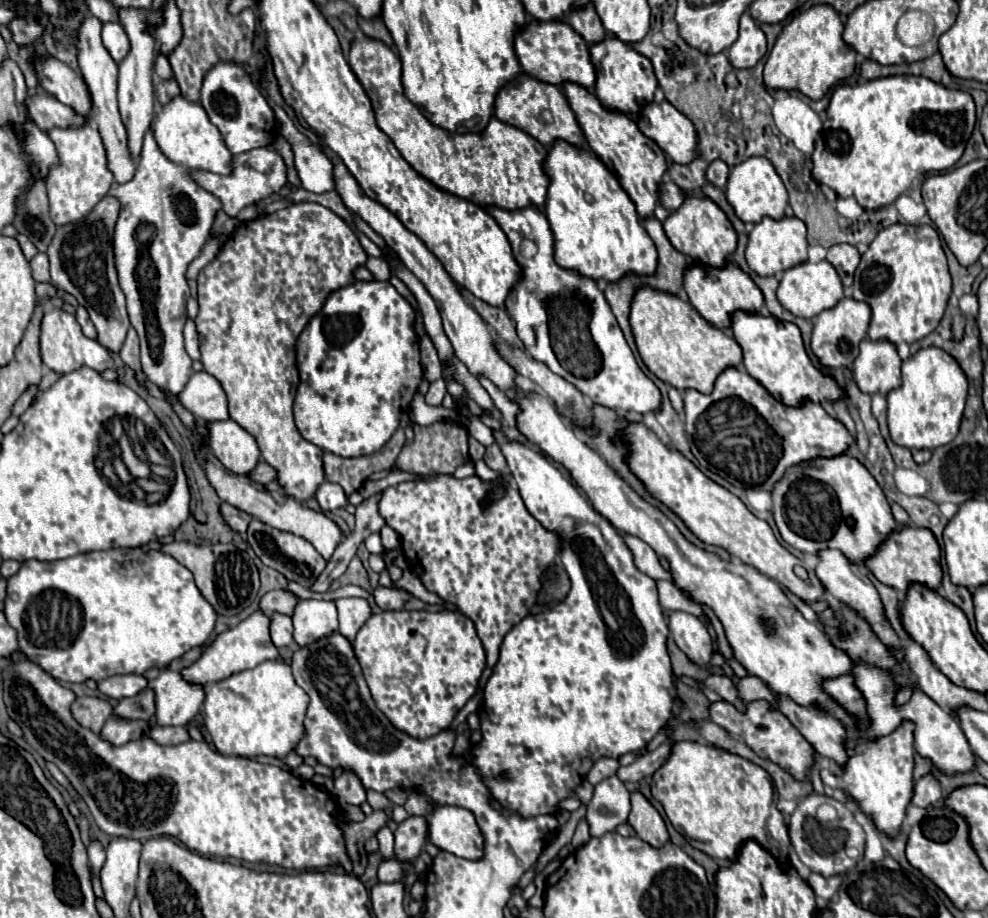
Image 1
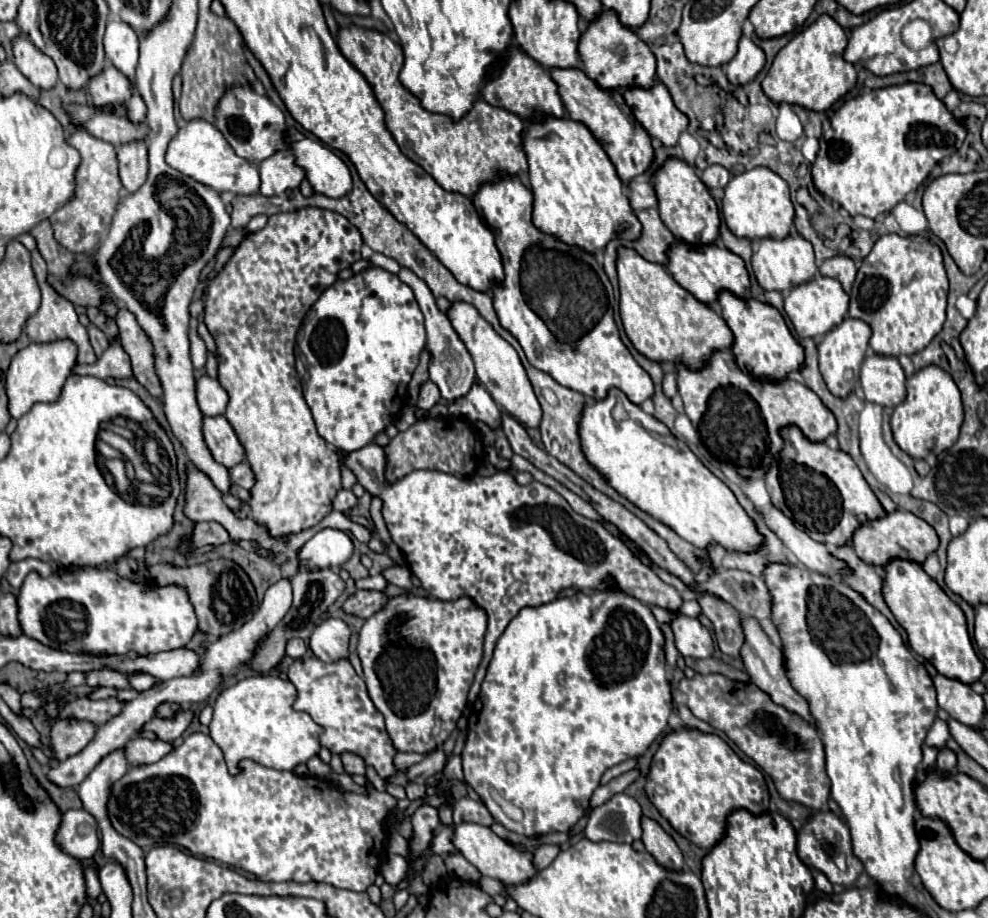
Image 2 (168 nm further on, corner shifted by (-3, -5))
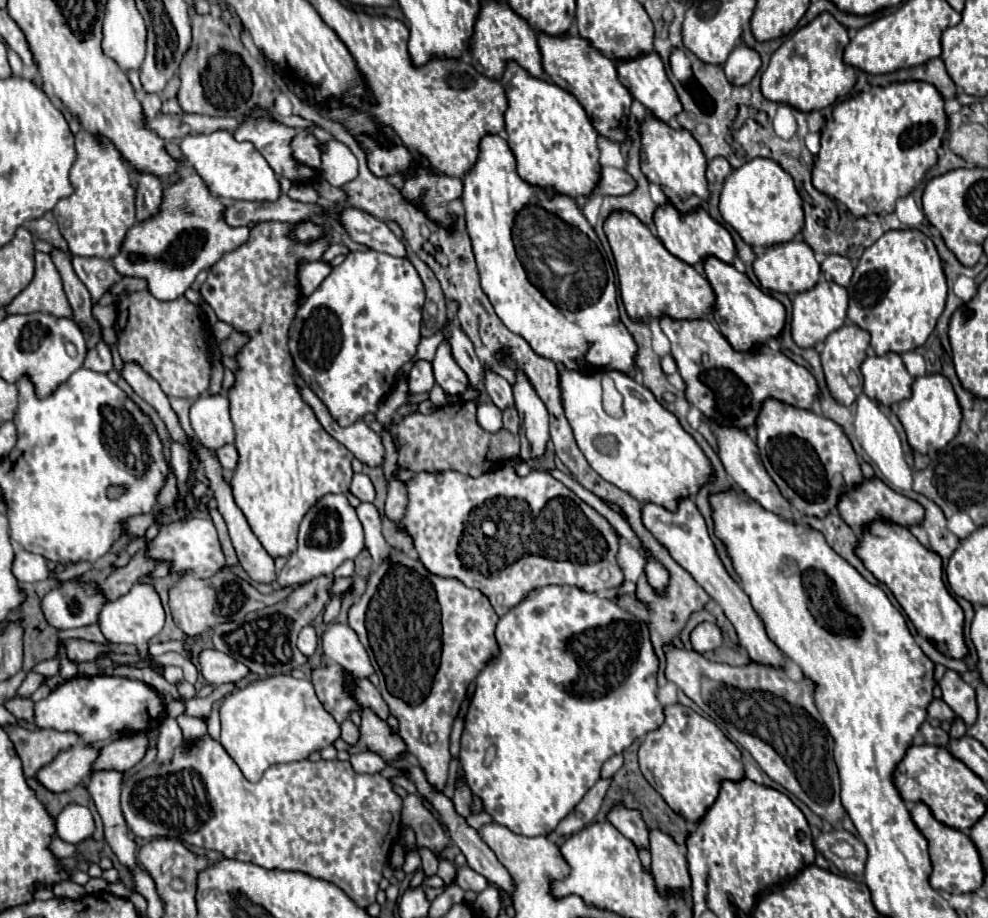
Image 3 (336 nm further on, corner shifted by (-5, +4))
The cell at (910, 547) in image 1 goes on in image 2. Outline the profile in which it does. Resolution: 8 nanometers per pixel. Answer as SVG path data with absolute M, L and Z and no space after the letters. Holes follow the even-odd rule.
M895 510L891 514L885 514L875 520L863 522L851 536L851 546L857 552L857 556L865 562L885 566L893 558L909 558L913 562L923 564L923 560L937 550L939 538L935 530L919 516L907 512L907 510Z

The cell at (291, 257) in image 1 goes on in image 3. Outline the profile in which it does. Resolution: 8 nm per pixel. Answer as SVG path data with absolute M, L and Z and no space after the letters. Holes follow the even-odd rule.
M257 223L251 229L249 239L241 247L225 253L209 269L207 279L201 285L201 295L213 307L217 319L231 325L237 333L243 333L249 339L235 355L235 385L227 391L231 421L235 425L235 447L239 451L239 465L233 473L231 487L237 507L243 511L251 531L271 557L287 557L289 553L293 553L297 549L297 529L305 513L321 497L325 497L325 493L347 493L353 477L353 453L347 451L321 427L313 409L303 401L297 381L297 367L287 347L287 333L301 299L299 267L303 263L319 261L331 247L333 235L329 231L329 241L313 241L313 245L301 245L301 241L293 241L293 225L299 223Z

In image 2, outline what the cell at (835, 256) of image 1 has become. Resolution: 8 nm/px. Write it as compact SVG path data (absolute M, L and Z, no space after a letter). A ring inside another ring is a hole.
M833 256L833 258L825 260L819 266L819 274L835 278L843 286L845 292L851 292L857 268L855 268L855 264L853 264L851 258L847 258L847 256Z

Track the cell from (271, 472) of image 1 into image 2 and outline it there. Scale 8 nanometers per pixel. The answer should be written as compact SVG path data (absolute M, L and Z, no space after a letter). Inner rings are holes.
M239 462L237 466L233 466L233 468L229 468L229 478L235 482L235 484L239 484L239 486L243 486L245 490L249 490L251 486L253 486L253 474L251 474L251 468L247 466L247 462Z

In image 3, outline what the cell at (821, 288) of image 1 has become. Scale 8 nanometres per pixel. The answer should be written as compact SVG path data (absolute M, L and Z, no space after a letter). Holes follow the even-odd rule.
M821 279L813 289L801 291L793 297L793 319L791 333L799 347L813 347L817 341L823 341L831 331L839 329L847 319L847 289Z

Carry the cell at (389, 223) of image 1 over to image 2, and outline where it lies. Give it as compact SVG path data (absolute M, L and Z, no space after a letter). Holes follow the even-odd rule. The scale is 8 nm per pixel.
M455 302L447 316L449 316L451 324L455 326L459 338L465 342L469 354L473 356L477 380L487 388L487 392L495 398L495 402L503 410L507 410L513 418L517 418L527 428L537 428L541 422L541 406L537 402L537 396L531 388L531 382L525 374L525 368L523 368L515 348L507 340L499 338L499 334L495 334L495 330L491 330L491 324L487 320L483 320L481 314L473 306L467 306L465 302Z

